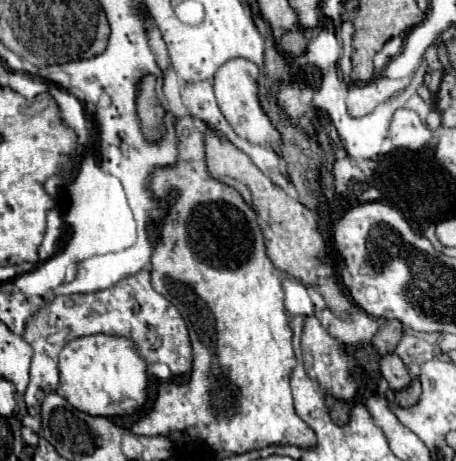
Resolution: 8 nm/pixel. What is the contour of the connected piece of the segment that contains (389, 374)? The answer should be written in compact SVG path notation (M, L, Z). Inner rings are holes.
M390 353L390 355L380 359L380 373L388 381L390 389L394 389L394 391L402 391L402 389L406 389L412 383L408 367L394 353Z

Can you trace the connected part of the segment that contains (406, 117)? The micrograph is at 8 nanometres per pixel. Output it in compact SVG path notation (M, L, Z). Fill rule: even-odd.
M398 109L390 123L390 141L398 149L420 151L432 137L432 129L410 109Z

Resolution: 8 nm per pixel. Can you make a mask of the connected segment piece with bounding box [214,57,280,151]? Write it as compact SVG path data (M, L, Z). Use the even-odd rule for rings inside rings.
M236 57L236 59L226 61L216 71L216 77L214 77L216 101L218 101L218 107L220 107L222 115L226 117L226 121L232 125L232 129L240 137L248 139L250 143L272 147L272 149L278 151L280 135L278 135L278 131L274 129L274 125L270 123L268 115L262 111L262 107L258 103L258 73L260 73L258 65L252 63L252 61L248 61L248 59Z

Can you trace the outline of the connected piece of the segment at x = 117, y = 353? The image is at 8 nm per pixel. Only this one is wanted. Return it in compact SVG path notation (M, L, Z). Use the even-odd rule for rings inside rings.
M88 335L66 343L60 353L60 391L78 411L102 417L122 417L140 411L148 399L146 361L128 337Z

